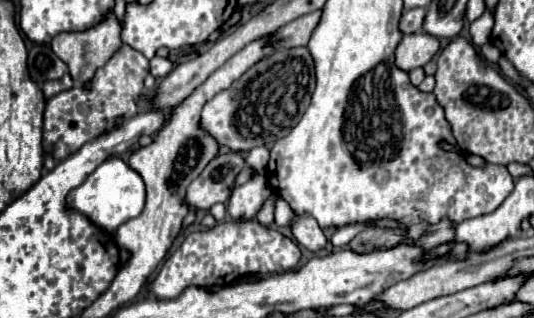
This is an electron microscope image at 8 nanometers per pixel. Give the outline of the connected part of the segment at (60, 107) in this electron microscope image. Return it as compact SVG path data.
M121 45L119 51L95 71L95 79L81 87L71 87L61 91L59 95L47 101L47 109L43 115L43 149L51 153L55 161L67 159L71 153L81 149L85 143L93 141L99 133L111 129L115 119L135 117L139 113L137 99L145 95L147 89L143 79L149 73L149 59L143 57L139 51L131 49L129 45Z

